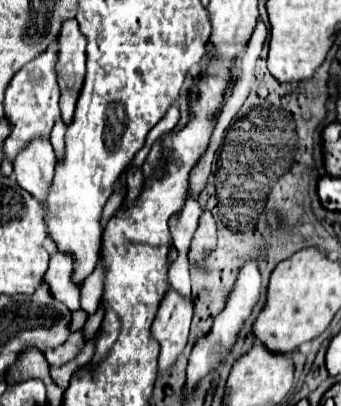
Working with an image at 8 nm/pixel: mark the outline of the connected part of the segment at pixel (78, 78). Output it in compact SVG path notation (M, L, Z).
M68 19L60 31L60 61L56 65L60 85L60 109L66 125L74 119L74 109L86 77L86 39L76 19Z

